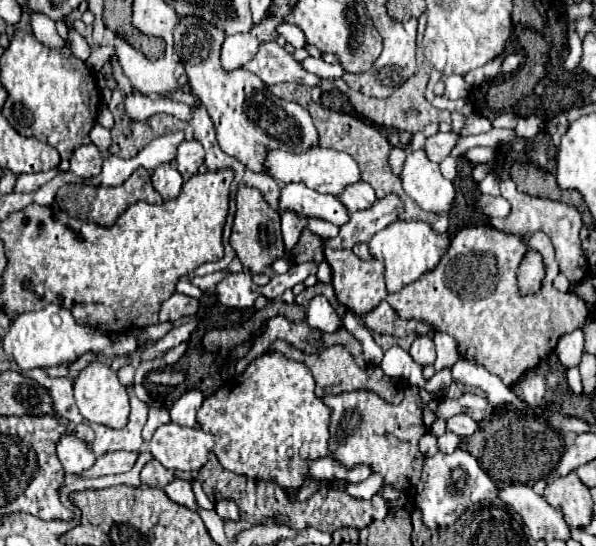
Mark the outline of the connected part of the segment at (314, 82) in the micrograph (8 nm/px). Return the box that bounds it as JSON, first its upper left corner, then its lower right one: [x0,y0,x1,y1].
[245,42,321,86]

